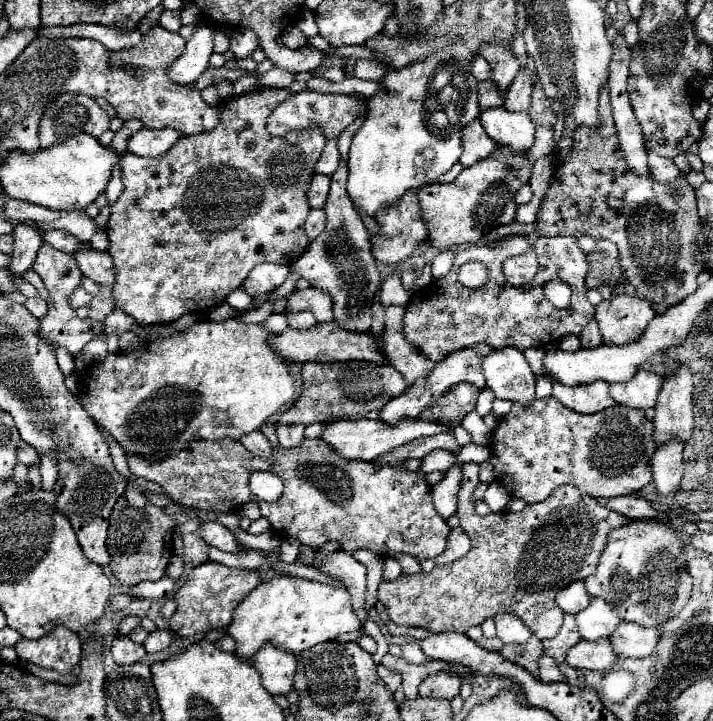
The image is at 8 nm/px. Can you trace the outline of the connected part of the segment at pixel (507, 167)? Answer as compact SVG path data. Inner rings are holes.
M498 146L494 158L464 168L462 174L452 184L442 186L422 186L418 190L420 218L428 226L428 244L446 250L448 246L478 242L490 230L510 224L516 214L514 196L522 184L528 184L532 168L528 166L528 156L514 156L508 148Z

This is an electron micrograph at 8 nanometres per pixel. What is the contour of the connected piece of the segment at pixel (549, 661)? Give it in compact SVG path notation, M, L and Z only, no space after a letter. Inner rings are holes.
M542 654L538 664L540 664L540 680L560 680L560 682L564 682L564 676L562 676L562 672L560 672L560 668L558 668L558 664L552 656Z

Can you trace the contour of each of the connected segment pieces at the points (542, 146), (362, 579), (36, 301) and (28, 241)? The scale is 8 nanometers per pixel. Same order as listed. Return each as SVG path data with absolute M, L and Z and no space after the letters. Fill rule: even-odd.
M546 126L536 127L535 141L530 149L530 164L534 164L538 158L548 156L552 152L552 128Z
M302 548L300 552L302 558L310 558L318 562L318 568L330 576L340 578L350 592L352 608L358 612L360 624L368 620L368 612L364 610L364 600L366 600L366 566L356 562L350 554L344 552L330 552L324 558L316 558L316 552L310 548Z
M36 296L36 298L28 298L26 308L28 308L36 318L44 318L46 312L48 312L48 306L46 306L46 302L44 302L40 296Z
M20 224L14 228L14 250L8 256L8 268L14 276L24 276L32 268L32 262L36 258L36 252L42 244L40 230L30 224Z

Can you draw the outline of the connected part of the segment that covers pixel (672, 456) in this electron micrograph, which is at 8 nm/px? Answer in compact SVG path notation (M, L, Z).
M666 444L666 448L658 448L650 460L650 468L656 494L674 494L680 488L680 480L684 476L682 444Z

